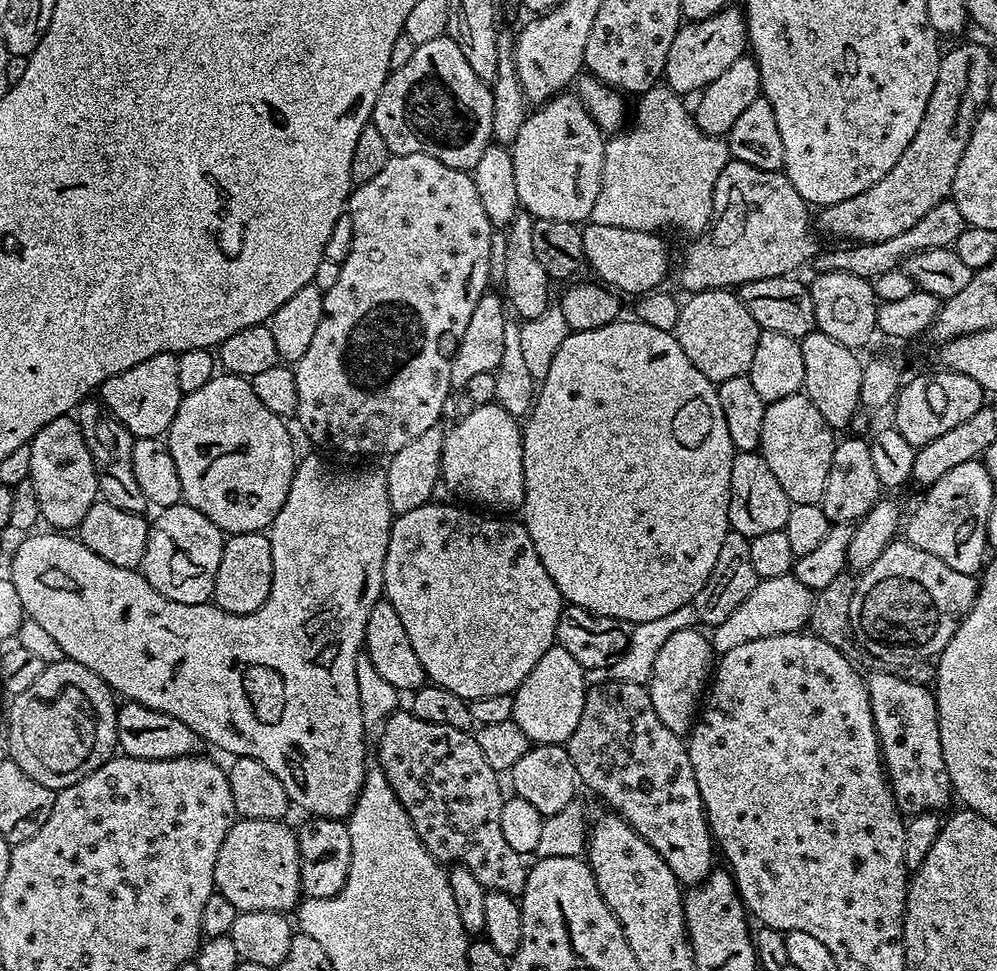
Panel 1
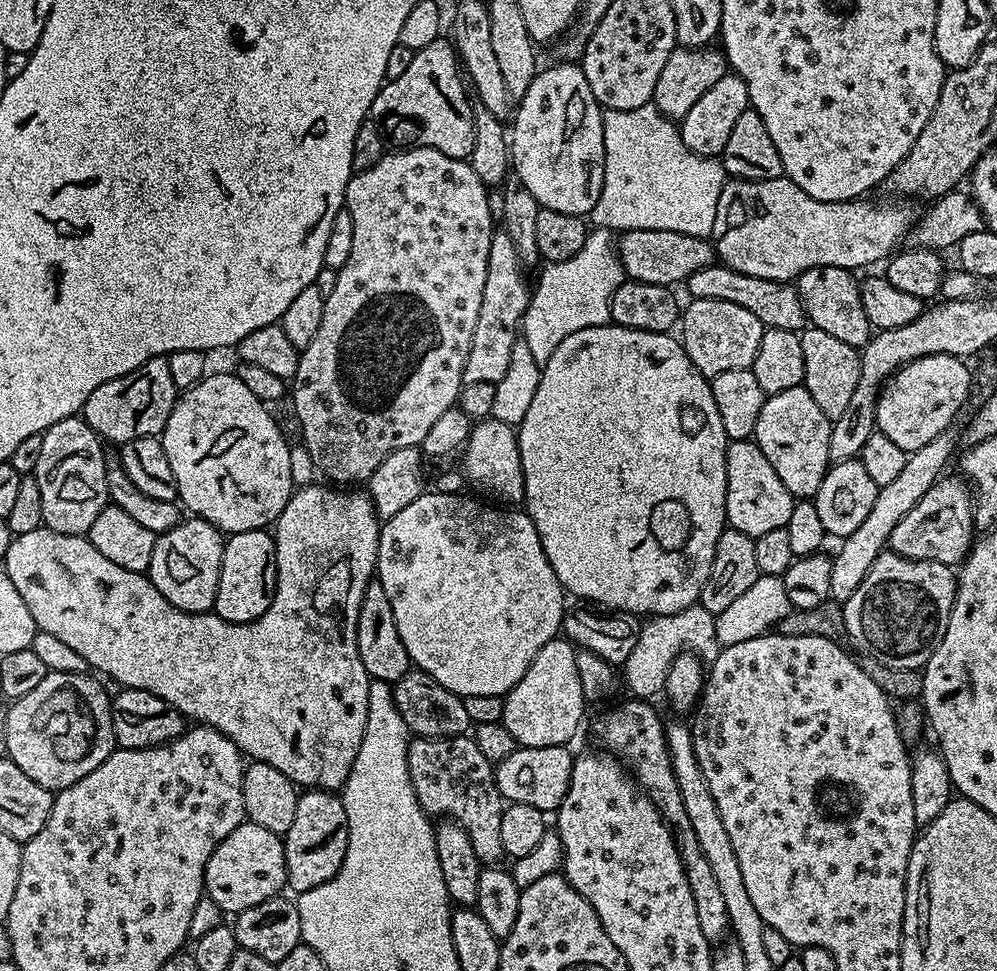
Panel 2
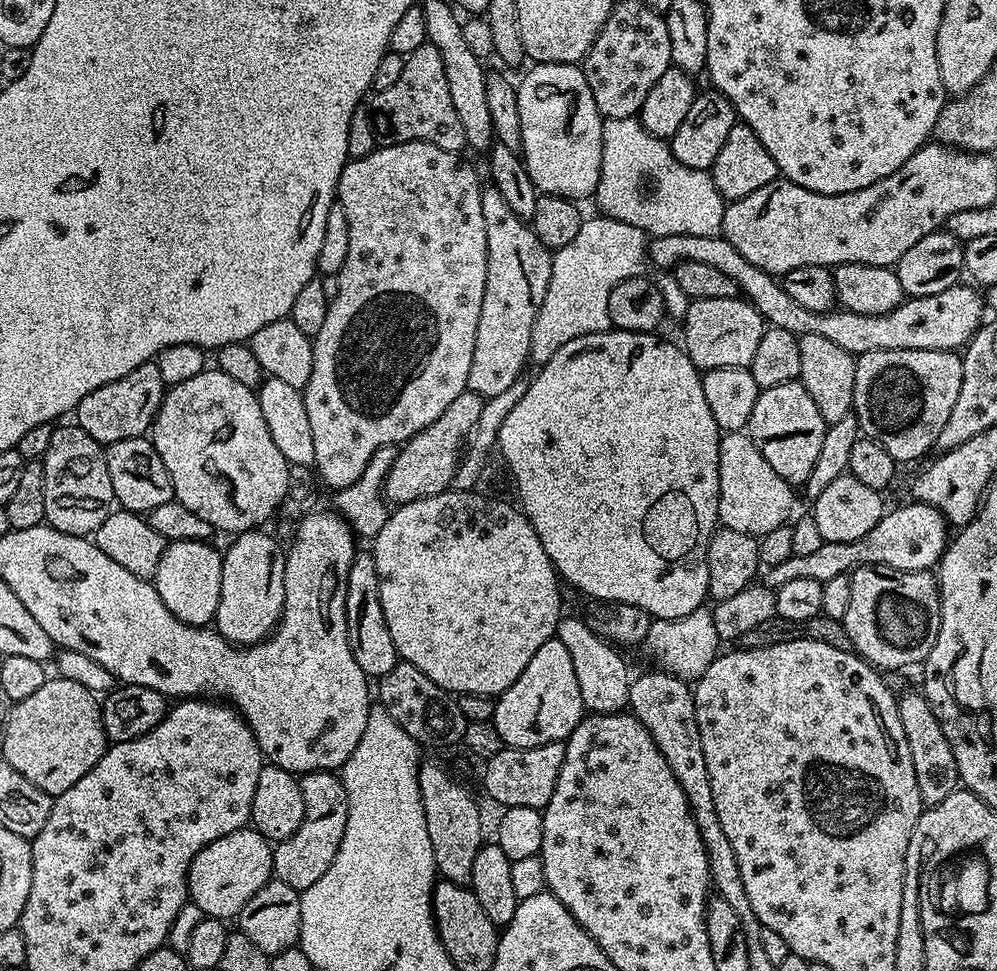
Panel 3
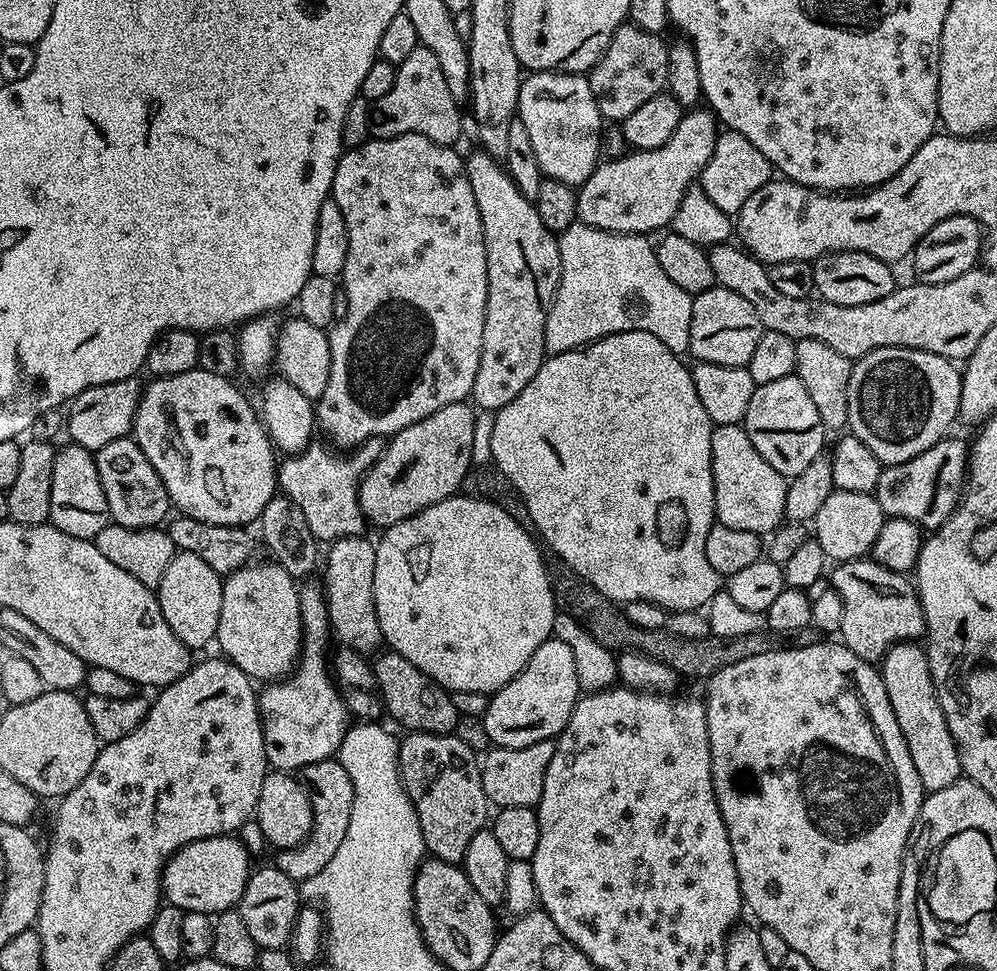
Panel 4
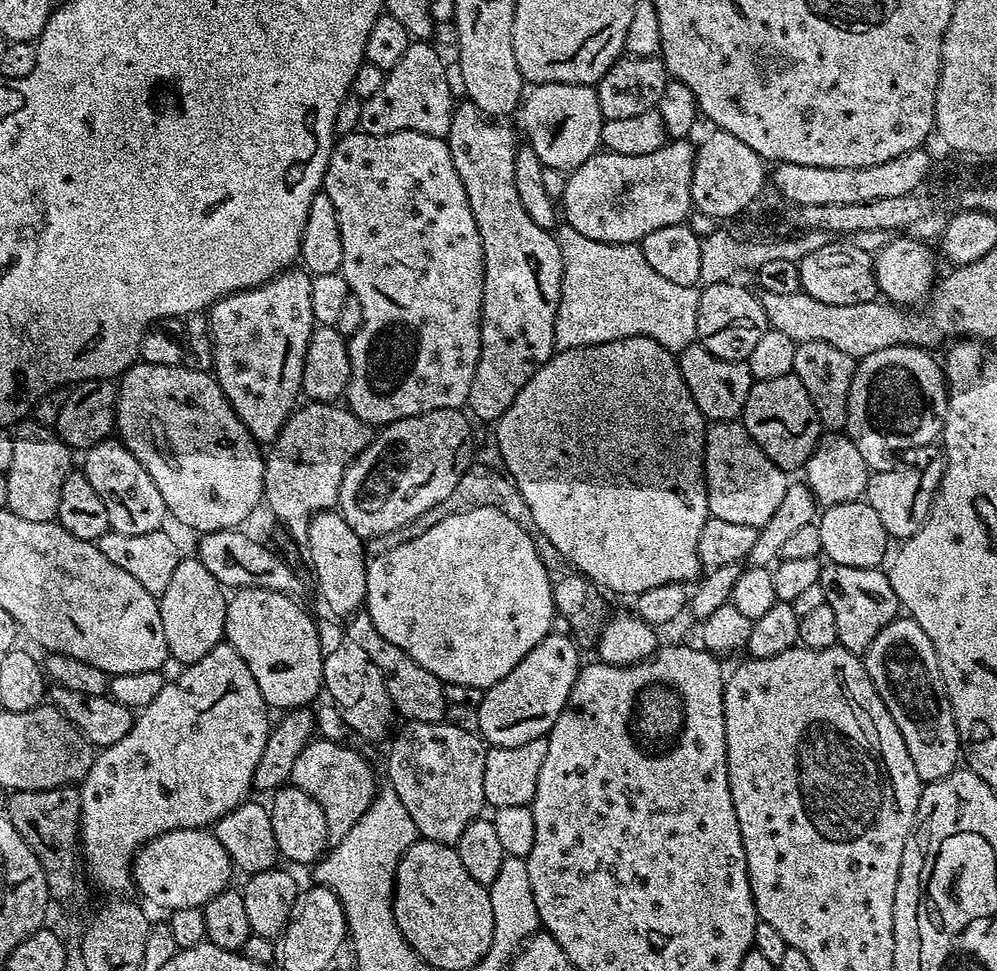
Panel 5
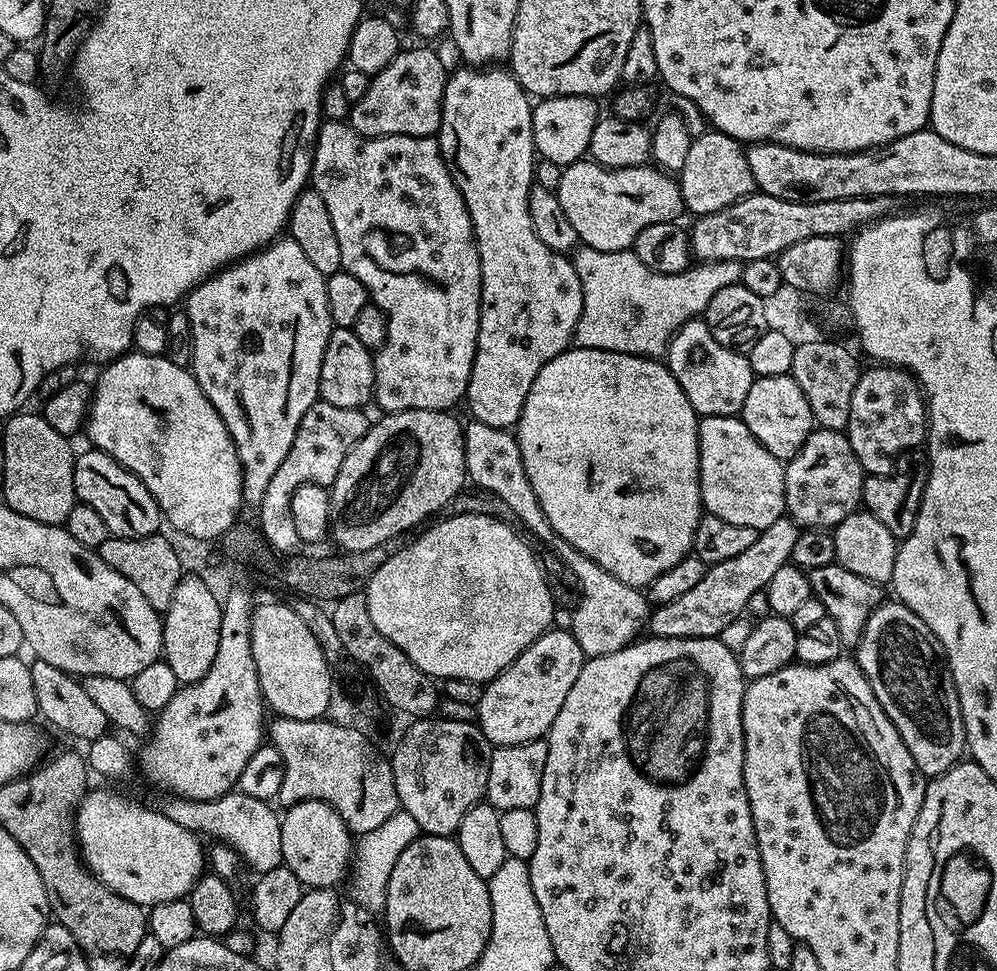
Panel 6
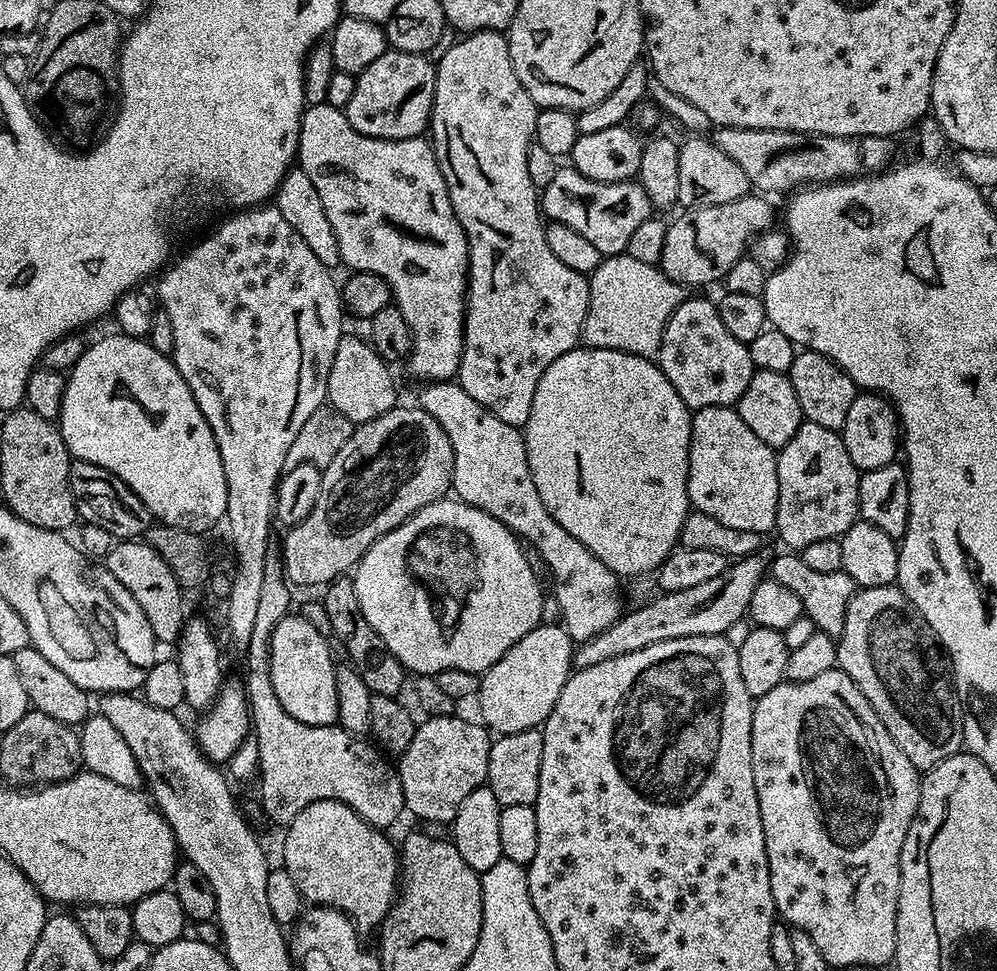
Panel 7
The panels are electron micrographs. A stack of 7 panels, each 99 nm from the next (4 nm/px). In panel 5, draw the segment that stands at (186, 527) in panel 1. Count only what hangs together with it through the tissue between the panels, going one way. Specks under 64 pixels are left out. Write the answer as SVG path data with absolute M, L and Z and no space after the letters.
M182 558L178 562L170 583L158 598L162 634L166 634L168 655L173 661L177 660L180 666L198 662L198 658L206 658L206 654L224 640L228 601L224 585L210 574L210 570L206 570L206 566L202 566L200 560Z

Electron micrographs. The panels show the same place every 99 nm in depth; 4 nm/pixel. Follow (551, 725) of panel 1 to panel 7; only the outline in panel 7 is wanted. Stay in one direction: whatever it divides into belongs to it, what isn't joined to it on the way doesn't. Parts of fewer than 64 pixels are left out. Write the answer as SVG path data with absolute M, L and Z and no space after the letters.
M539 623L530 634L518 638L518 642L480 676L479 719L484 727L501 736L540 728L574 671L573 651L574 642L561 625Z

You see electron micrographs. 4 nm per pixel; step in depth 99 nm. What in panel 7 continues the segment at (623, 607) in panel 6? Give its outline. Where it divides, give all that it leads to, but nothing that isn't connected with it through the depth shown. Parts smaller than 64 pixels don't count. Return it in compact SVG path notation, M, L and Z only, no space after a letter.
M428 382L420 392L419 407L426 410L446 430L454 450L451 491L472 508L481 508L502 522L525 545L533 544L542 563L552 575L551 591L561 606L562 626L576 644L592 640L622 614L618 578L578 538L554 522L554 514L546 510L538 486L530 474L526 458L524 433L502 422L486 410L456 382Z

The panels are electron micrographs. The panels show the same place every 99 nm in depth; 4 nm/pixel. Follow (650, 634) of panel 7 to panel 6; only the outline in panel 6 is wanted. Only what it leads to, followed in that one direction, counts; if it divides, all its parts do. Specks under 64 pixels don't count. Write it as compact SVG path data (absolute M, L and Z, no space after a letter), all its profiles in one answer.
M787 515L780 516L778 522L773 522L771 526L759 529L752 545L738 554L738 558L711 565L704 577L686 594L674 598L674 602L655 605L648 618L647 631L661 640L719 637L721 630L747 609L750 598L763 592L770 578L774 578L774 573L791 561L794 542L798 542L800 531Z

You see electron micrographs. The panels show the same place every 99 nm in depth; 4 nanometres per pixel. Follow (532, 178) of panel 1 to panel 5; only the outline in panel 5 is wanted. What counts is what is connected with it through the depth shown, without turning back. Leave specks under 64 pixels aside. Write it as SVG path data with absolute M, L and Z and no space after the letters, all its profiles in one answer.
M538 84L525 95L518 117L524 123L526 143L534 146L538 158L542 158L544 167L556 168L565 174L574 171L586 158L590 158L601 147L600 135L604 125L604 115L598 106L596 89L591 84Z

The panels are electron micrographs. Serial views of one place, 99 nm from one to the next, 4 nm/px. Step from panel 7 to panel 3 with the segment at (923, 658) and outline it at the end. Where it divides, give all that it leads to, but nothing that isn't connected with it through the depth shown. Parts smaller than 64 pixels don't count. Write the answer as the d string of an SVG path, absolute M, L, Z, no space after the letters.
M919 691L908 692L899 697L898 703L902 730L906 733L906 746L910 746L910 762L914 762L914 778L918 781L920 803L931 806L942 802L942 798L950 798L950 794L957 792L960 784L954 750L950 750L950 742L946 742L946 734L942 734L942 726L923 694Z

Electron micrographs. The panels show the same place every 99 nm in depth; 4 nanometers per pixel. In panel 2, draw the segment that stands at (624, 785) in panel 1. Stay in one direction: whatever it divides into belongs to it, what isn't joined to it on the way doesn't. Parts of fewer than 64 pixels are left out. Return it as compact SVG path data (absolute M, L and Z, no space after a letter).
M627 698L621 704L616 704L600 720L596 732L600 735L600 740L604 743L603 751L611 754L620 761L621 765L630 773L633 780L640 785L640 791L654 802L654 806L663 816L665 824L672 829L676 837L676 849L680 851L680 857L684 863L684 873L690 882L690 894L694 894L694 907L698 914L698 926L702 926L702 934L708 939L709 945L716 946L721 943L730 932L728 915L726 914L726 901L724 901L718 882L714 879L714 874L710 867L710 862L706 862L706 854L702 854L702 846L698 846L698 838L694 838L694 830L690 826L690 818L686 816L686 810L682 806L682 794L678 792L678 778L674 778L674 766L670 762L670 750L666 742L664 733L665 721L660 721L660 716L651 707L649 701L639 698Z

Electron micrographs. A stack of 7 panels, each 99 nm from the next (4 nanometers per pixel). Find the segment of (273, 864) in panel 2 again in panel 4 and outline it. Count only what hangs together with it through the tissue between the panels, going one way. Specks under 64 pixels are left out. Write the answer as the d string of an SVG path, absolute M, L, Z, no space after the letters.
M207 836L182 846L166 862L162 877L162 896L167 903L185 912L215 914L235 909L246 890L250 875L250 855L240 838Z

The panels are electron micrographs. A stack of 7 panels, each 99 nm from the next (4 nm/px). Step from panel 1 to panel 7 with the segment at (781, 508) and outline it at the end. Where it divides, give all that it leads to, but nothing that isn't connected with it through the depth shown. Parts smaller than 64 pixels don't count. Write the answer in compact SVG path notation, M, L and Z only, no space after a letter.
M735 407L698 408L692 412L688 502L695 511L718 518L733 530L771 533L778 514L777 453L742 418Z

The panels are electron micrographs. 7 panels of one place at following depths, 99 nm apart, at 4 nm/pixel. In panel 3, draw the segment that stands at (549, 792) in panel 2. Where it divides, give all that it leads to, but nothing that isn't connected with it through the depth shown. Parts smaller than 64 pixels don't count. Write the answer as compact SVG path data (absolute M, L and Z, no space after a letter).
M564 741L550 742L533 748L503 747L487 757L484 768L484 788L494 803L504 808L530 806L543 810L554 794L558 782L558 770L564 761Z

